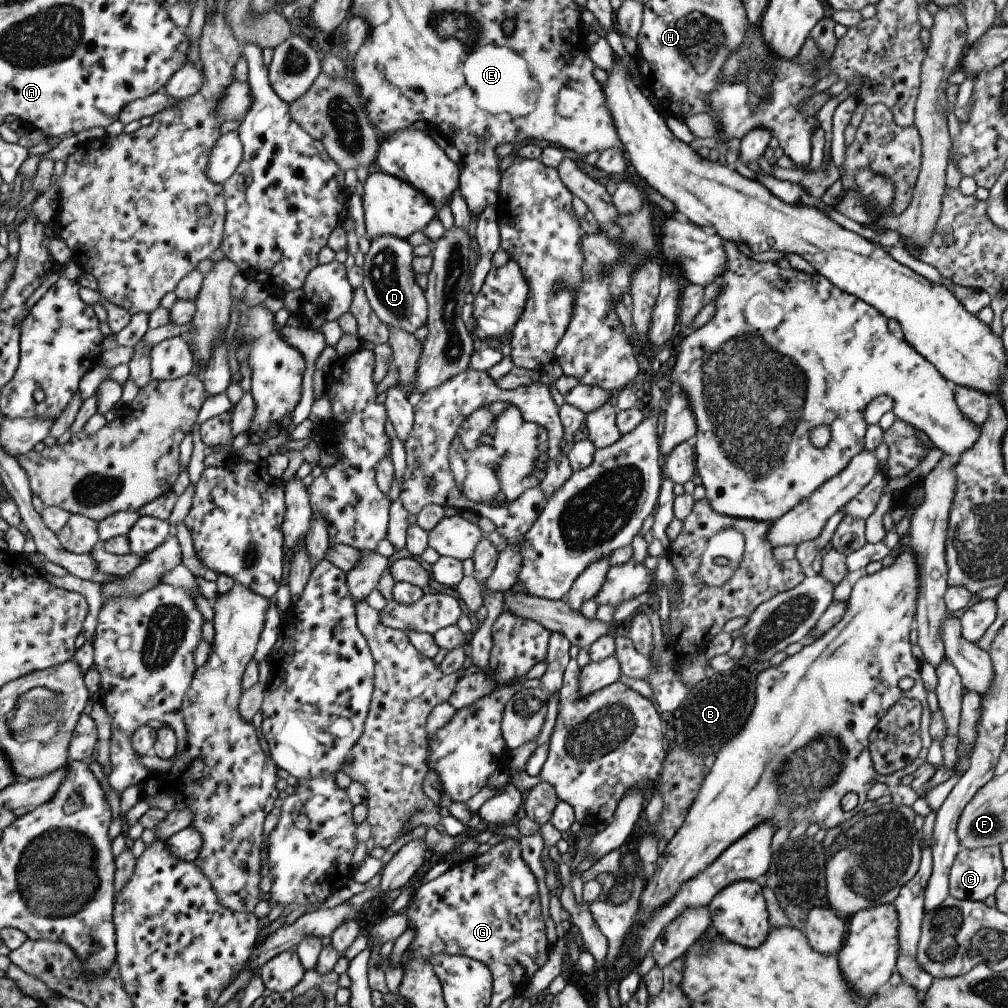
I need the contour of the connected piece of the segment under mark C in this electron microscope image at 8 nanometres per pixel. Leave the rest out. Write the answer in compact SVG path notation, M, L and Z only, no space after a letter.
M1000 846L961 849L955 856L948 873L948 896L957 900L982 902L987 896L994 895L1002 882L1004 867L1000 858Z

